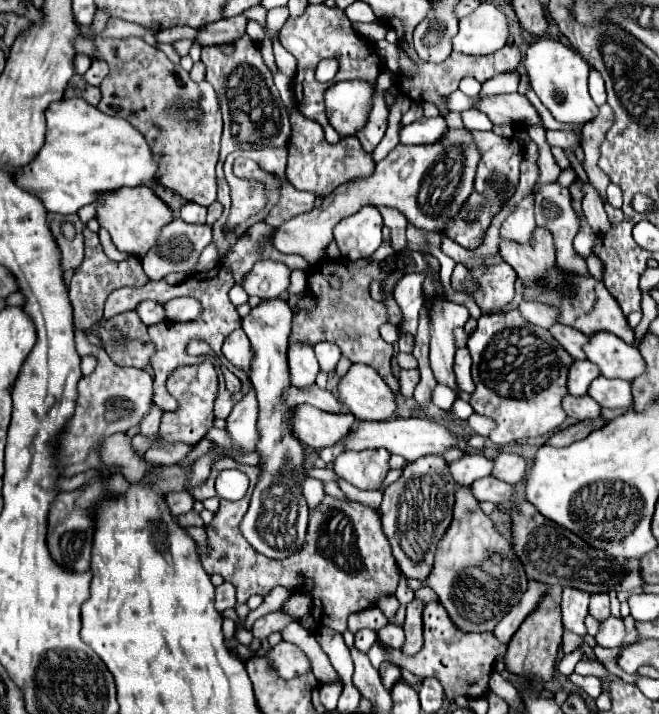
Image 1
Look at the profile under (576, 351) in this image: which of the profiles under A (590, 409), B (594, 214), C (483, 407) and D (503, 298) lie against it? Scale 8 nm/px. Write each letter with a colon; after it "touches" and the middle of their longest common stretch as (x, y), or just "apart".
A: apart
B: apart
C: touches (561, 344)
D: apart

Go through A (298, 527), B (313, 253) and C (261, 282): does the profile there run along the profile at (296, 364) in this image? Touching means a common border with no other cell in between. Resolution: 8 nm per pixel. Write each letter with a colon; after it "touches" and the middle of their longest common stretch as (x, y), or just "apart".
A: touches (288, 365)
B: apart
C: apart

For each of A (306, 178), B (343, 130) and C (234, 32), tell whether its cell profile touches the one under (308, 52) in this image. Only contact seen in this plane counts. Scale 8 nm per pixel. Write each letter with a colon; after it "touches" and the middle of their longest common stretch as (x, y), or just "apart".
A: touches (319, 124)
B: touches (325, 105)
C: apart

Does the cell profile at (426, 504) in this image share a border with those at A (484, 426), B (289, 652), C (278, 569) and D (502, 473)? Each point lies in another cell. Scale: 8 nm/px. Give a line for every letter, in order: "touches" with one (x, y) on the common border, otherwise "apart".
A: apart
B: apart
C: touches (389, 544)
D: apart

